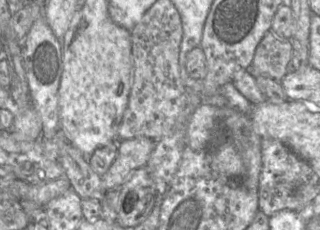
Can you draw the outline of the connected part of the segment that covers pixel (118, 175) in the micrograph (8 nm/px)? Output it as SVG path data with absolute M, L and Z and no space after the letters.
M148 137L118 141L117 156L109 170L101 176L105 191L120 188L130 174L141 167L145 167L156 141Z

